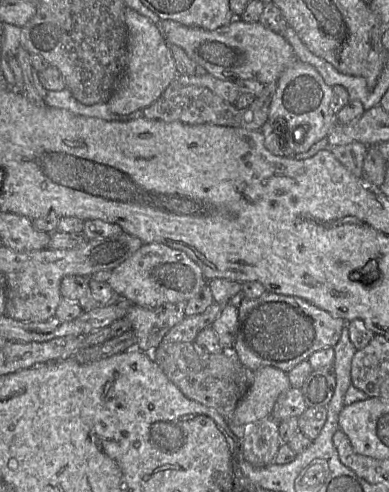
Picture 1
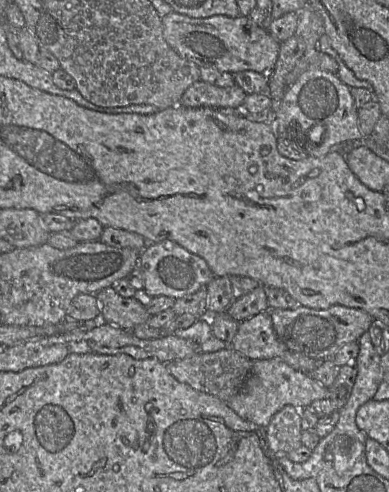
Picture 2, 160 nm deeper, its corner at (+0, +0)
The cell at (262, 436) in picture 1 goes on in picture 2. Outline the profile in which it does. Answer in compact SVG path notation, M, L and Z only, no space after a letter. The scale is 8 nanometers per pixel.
M287 405L274 414L264 429L268 447L277 455L285 457L301 444L301 409Z

